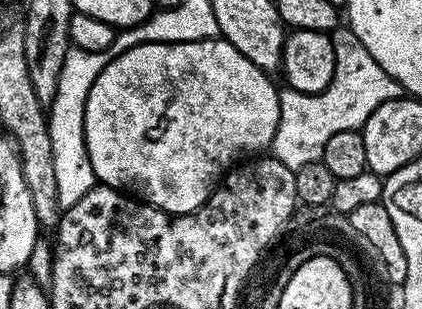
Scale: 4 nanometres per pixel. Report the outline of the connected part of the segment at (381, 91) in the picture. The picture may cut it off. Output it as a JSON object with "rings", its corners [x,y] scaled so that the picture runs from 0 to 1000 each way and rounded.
{"rings":[[[801,84],[784,123],[794,159],[794,236],[775,288],[744,307],[682,288],[664,298],[661,405],[652,417],[642,502],[697,557],[718,534],[758,521],[765,469],[775,469],[775,453],[789,434],[853,424],[870,379],[879,379],[898,340],[919,320],[948,320],[955,307],[945,262],[929,256],[908,210],[898,210],[898,197],[870,172],[870,146],[860,146],[860,133],[851,133],[825,84]]]}

